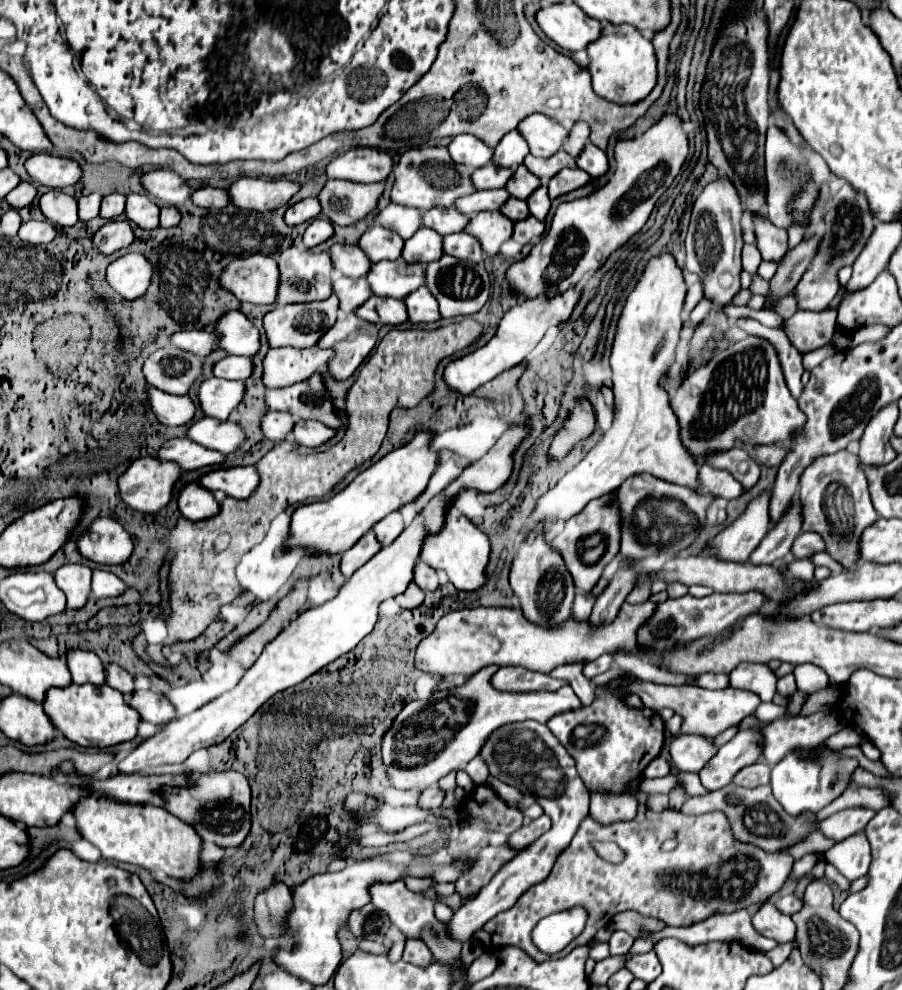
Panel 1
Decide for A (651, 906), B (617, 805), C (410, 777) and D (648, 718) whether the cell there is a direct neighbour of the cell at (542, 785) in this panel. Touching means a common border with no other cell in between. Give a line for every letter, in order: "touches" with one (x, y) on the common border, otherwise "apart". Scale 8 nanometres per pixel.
A: touches (537, 883)
B: touches (589, 802)
C: touches (508, 724)
D: touches (570, 755)

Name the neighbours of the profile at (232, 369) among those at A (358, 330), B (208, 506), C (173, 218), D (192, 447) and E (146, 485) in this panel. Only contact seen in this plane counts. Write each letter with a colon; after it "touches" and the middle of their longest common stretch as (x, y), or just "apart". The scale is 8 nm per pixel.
A: apart
B: apart
C: apart
D: apart
E: apart

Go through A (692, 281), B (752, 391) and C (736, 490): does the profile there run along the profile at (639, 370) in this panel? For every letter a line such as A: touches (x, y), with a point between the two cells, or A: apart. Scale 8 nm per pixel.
A: touches (685, 293)
B: touches (678, 432)
C: touches (698, 477)

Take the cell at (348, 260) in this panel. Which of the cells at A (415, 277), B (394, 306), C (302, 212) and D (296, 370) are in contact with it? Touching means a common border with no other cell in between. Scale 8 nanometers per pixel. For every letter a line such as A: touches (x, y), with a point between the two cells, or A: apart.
A: touches (368, 270)
B: apart
C: apart
D: apart

